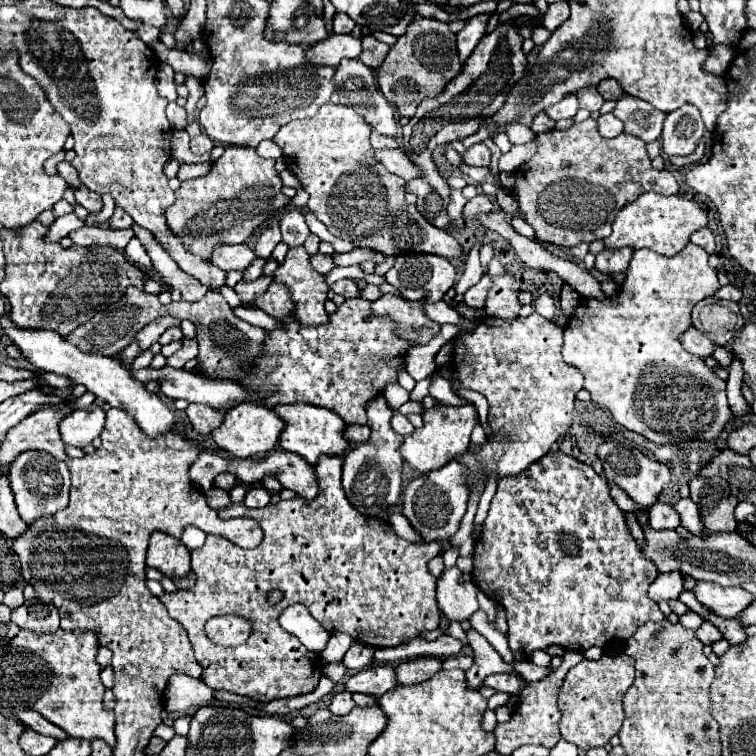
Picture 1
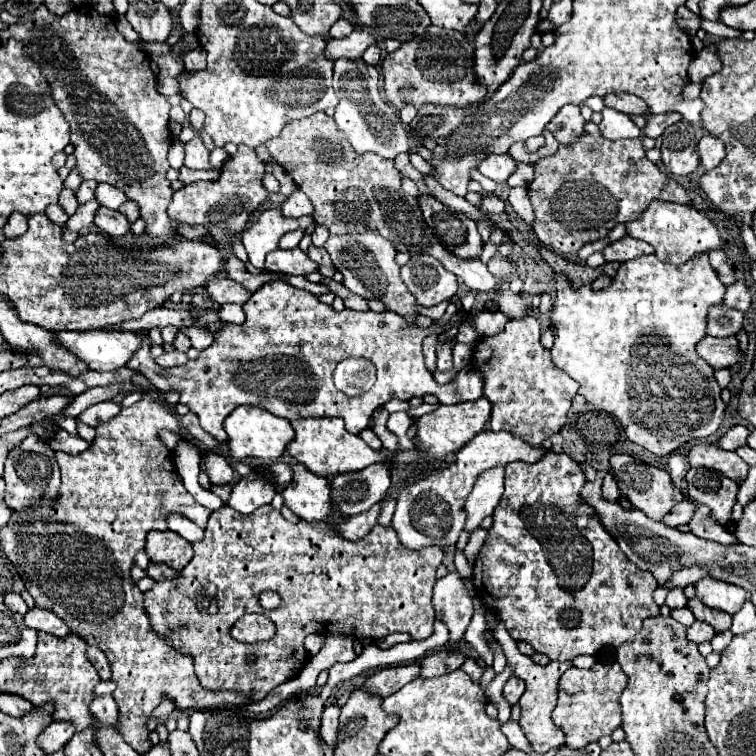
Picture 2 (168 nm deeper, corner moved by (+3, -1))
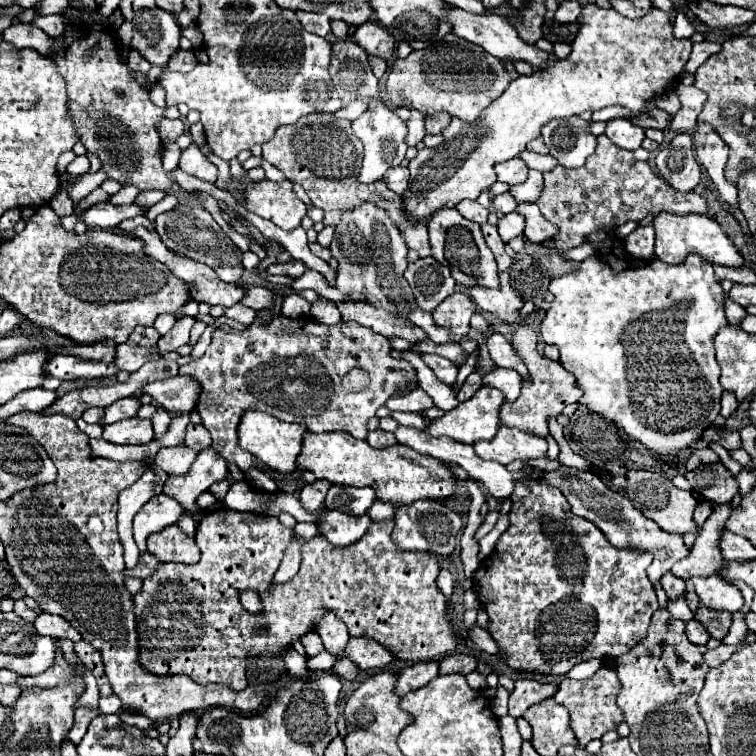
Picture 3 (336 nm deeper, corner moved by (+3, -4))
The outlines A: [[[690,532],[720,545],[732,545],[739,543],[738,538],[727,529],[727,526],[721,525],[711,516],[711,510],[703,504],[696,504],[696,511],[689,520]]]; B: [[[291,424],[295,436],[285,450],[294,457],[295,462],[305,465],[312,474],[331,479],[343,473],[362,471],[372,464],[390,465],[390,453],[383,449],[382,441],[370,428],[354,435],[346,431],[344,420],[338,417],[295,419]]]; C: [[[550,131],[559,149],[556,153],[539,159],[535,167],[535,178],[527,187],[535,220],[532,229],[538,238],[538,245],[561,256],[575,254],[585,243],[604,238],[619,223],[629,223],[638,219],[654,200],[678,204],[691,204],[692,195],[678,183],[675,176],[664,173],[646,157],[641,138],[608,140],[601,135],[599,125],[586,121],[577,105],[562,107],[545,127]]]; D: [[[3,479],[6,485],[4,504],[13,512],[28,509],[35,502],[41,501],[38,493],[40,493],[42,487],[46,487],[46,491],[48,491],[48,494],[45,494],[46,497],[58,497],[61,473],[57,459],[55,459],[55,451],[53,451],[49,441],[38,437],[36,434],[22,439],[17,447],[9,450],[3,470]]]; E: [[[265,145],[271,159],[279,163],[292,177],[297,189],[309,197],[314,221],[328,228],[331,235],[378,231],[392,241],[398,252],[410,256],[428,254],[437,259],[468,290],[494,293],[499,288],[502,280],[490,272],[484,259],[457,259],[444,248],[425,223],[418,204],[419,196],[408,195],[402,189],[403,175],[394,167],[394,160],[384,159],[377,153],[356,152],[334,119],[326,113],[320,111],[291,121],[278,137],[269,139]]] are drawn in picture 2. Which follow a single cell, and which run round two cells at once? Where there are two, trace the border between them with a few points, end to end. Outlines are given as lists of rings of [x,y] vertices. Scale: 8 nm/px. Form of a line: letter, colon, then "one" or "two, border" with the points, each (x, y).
A: one
B: two, border (359, 435), (373, 448), (383, 449)
C: two, border (587, 121), (584, 124), (584, 133), (571, 144), (559, 146)
D: one
E: one

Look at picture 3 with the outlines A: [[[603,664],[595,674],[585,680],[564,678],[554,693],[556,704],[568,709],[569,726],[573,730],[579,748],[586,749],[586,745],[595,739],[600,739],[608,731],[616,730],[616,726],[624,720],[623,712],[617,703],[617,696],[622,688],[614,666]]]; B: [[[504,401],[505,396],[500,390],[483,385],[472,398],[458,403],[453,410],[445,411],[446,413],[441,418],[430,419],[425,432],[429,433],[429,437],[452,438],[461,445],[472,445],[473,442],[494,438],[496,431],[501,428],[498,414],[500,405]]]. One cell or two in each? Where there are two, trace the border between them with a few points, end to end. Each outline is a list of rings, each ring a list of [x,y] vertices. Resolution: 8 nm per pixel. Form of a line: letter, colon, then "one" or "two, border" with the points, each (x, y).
A: one
B: one

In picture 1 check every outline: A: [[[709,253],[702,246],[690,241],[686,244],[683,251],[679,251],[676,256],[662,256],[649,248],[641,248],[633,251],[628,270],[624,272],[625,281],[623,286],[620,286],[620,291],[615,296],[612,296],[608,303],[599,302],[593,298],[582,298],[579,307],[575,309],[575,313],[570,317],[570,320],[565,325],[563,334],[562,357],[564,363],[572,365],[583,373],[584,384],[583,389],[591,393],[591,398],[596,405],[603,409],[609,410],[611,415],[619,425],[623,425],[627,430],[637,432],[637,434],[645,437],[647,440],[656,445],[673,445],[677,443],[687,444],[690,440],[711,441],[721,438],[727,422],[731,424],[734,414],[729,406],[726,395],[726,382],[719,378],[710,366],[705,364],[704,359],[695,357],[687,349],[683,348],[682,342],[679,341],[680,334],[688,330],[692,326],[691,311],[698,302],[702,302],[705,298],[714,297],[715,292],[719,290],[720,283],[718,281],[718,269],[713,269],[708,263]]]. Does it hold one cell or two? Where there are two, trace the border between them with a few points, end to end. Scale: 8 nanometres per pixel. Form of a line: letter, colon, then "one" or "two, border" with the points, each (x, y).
A: one

